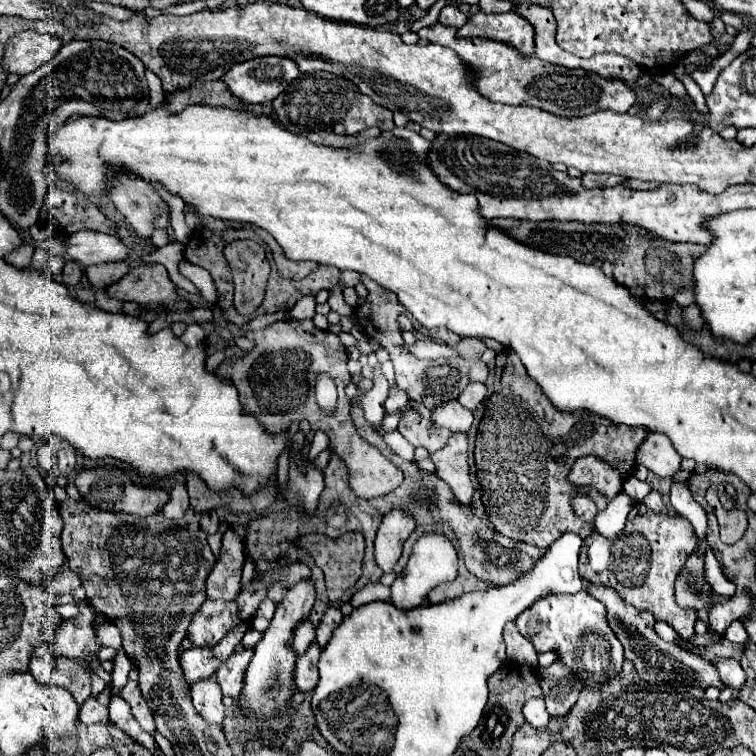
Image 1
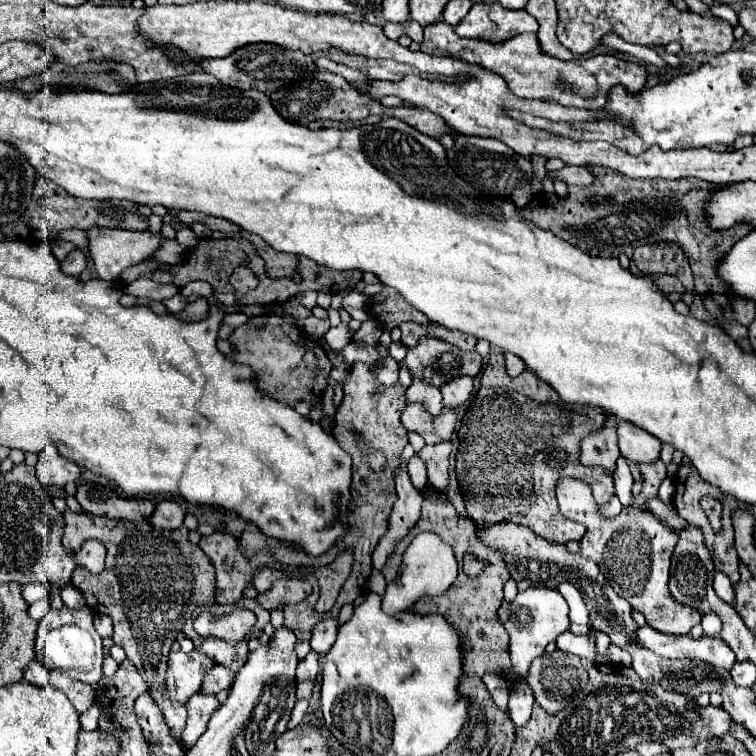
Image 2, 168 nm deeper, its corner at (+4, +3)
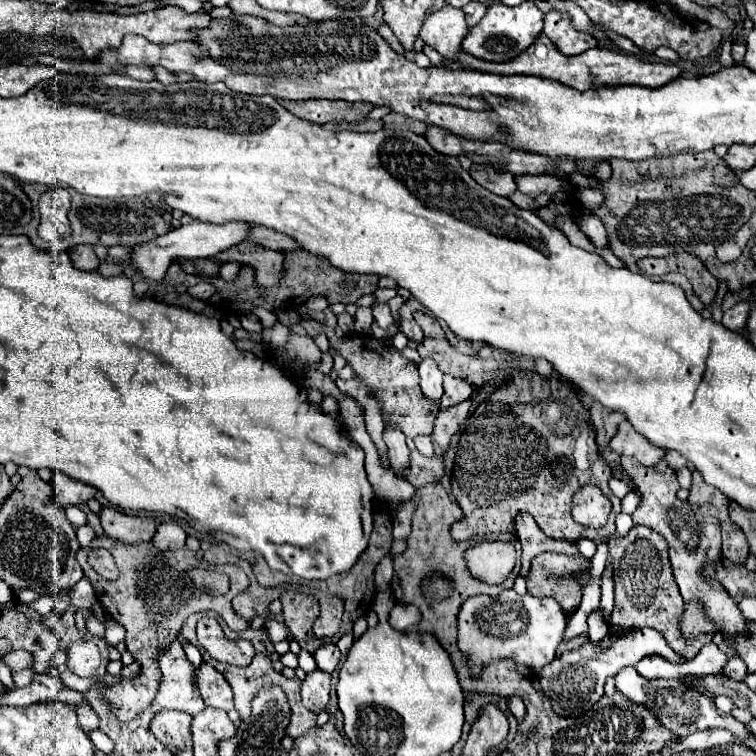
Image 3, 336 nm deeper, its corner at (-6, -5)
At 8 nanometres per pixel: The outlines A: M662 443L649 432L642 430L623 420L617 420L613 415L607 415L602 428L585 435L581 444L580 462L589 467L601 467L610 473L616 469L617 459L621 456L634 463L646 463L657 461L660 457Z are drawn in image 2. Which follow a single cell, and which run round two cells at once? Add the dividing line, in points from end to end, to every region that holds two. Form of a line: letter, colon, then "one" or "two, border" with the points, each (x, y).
A: two, border (617, 420), (615, 423), (615, 433), (617, 449), (620, 455)

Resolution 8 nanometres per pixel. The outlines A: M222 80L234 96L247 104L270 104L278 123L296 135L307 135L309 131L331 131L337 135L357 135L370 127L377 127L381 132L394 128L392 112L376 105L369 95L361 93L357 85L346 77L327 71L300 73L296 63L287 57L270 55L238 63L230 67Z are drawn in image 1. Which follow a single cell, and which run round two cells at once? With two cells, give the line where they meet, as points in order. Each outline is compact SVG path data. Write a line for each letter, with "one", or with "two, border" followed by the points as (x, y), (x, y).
A: two, border (300, 74), (284, 87), (284, 90), (271, 104)

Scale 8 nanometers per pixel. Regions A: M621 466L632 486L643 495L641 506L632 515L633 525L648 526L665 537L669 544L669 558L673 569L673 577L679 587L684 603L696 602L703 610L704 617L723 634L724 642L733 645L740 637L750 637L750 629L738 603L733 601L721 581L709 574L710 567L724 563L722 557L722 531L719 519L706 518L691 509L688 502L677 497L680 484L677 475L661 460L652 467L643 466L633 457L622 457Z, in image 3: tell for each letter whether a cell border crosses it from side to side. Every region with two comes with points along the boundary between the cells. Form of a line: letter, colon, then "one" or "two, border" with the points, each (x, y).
A: one

